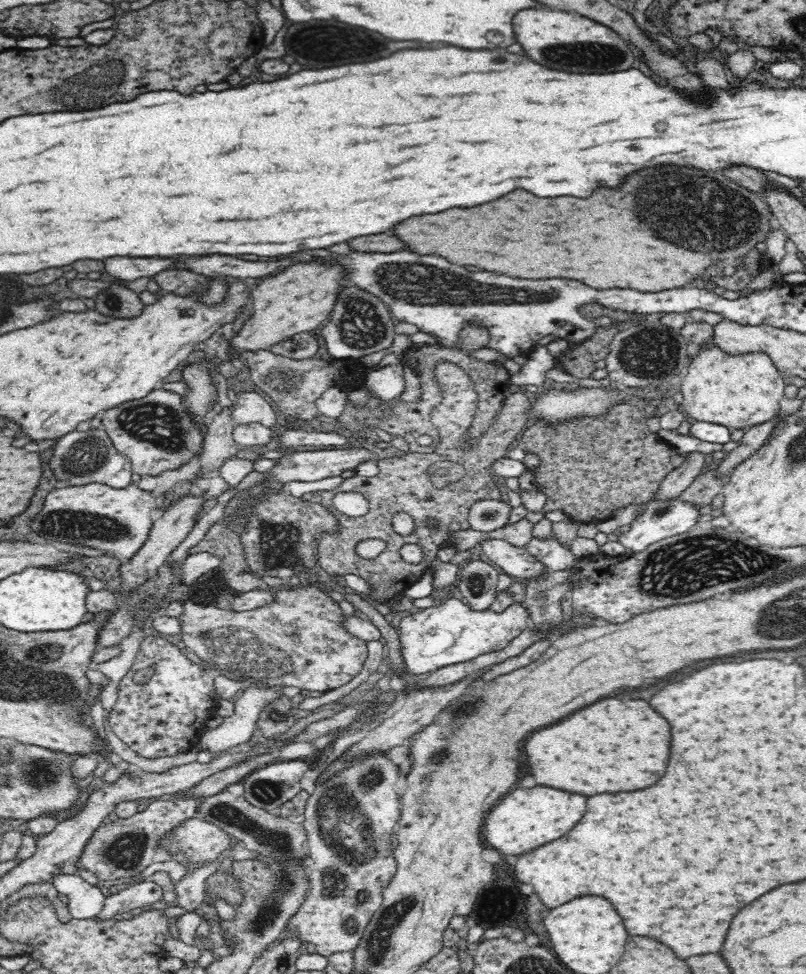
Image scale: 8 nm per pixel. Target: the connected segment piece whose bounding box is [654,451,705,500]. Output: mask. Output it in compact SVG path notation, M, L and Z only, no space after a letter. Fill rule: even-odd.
M692 451L684 466L675 469L670 475L664 478L654 499L671 499L679 497L689 484L702 473L705 454L700 451Z

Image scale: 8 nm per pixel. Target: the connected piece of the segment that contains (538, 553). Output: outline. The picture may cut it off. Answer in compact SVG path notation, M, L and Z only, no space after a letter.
M553 534L546 539L532 537L525 544L525 549L550 571L571 569L576 559L570 549L562 545Z

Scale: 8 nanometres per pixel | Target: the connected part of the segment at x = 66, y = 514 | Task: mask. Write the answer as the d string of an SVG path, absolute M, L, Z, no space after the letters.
M90 483L52 490L42 512L32 520L32 530L50 542L70 542L90 546L96 553L131 559L148 538L152 522L150 514L159 508L152 491L142 490L136 483L124 488Z

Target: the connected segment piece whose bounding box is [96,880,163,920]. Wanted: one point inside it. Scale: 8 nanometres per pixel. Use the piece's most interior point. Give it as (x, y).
(139, 894)

